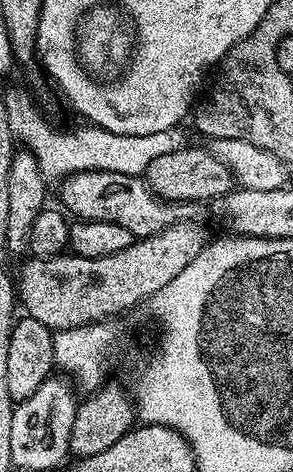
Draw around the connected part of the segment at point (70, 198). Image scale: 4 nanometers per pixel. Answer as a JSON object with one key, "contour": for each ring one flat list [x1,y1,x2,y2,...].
{"contour":[[81,171,61,180,61,206,78,221,112,221,112,225,124,225,137,238,159,235,165,227,174,223,189,223,204,211,200,203,171,203,151,191,145,178,111,171]]}

